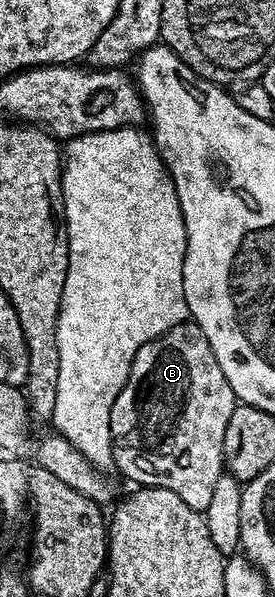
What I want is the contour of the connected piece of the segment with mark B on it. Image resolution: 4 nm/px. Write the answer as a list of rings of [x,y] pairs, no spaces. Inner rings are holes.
[[[190,319],[164,331],[164,335],[144,343],[144,347],[136,351],[128,379],[120,395],[116,395],[116,403],[112,403],[111,443],[117,472],[135,481],[133,484],[138,487],[155,485],[176,491],[188,507],[205,511],[212,499],[212,491],[216,491],[216,479],[220,479],[224,471],[224,430],[228,427],[228,419],[232,419],[235,404],[232,387],[228,387],[228,379],[224,379],[224,371],[220,371],[220,363],[216,363],[216,355],[212,355],[204,331]]]

